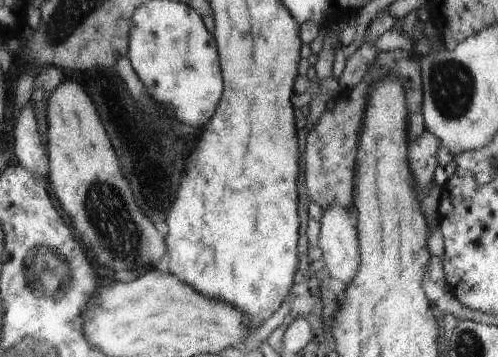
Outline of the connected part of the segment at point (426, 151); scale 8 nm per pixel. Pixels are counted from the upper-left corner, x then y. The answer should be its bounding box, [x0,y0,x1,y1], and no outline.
[408,131,440,187]

